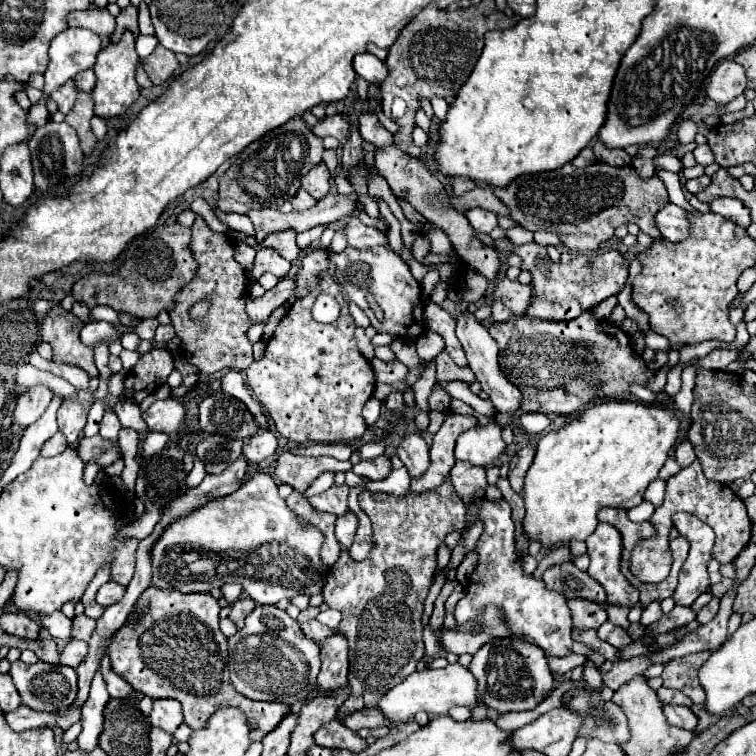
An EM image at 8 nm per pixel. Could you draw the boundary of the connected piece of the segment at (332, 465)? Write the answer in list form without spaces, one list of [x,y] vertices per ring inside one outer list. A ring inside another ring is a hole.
[[[282,452],[276,462],[276,478],[284,484],[290,484],[294,490],[304,492],[322,472],[348,472],[350,468],[350,462],[340,462],[328,456],[312,458]]]

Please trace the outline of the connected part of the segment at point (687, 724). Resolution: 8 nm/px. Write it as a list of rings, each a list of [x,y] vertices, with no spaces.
[[[664,706],[664,714],[666,714],[666,718],[668,718],[668,722],[672,726],[678,726],[678,728],[684,728],[684,730],[690,730],[690,732],[696,730],[698,718],[696,718],[696,714],[690,708],[684,708],[684,706]]]

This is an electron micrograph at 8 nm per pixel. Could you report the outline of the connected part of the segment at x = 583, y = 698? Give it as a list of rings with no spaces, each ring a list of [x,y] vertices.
[[[582,692],[564,706],[576,708],[576,712],[584,716],[584,726],[580,728],[578,736],[600,738],[614,744],[628,740],[628,720],[622,708],[614,702],[604,702],[600,692]]]

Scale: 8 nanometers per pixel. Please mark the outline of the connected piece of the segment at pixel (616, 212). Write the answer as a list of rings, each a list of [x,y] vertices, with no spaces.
[[[594,162],[582,170],[572,164],[566,164],[558,170],[548,170],[544,174],[522,174],[520,178],[514,178],[508,186],[492,188],[492,190],[508,206],[510,220],[514,220],[516,224],[520,224],[530,232],[546,230],[558,234],[562,244],[578,254],[596,250],[604,240],[610,240],[614,236],[614,230],[618,226],[630,222],[634,222],[640,228],[640,232],[652,238],[660,238],[660,232],[654,222],[654,214],[668,204],[666,186],[658,176],[642,180],[632,166],[610,166],[606,162]]]

